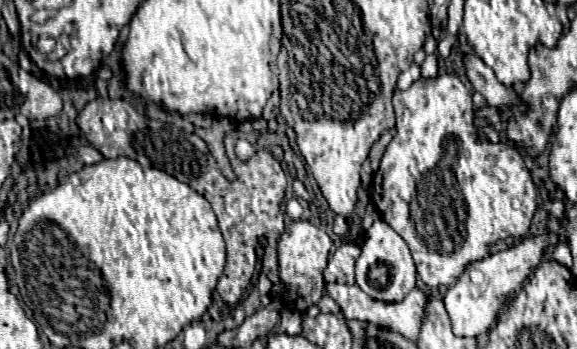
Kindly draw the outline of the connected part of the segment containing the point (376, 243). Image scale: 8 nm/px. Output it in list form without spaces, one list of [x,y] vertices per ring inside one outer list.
[[[376,219],[366,233],[362,255],[356,261],[356,285],[376,301],[398,303],[416,287],[416,267],[406,241],[382,219]]]

